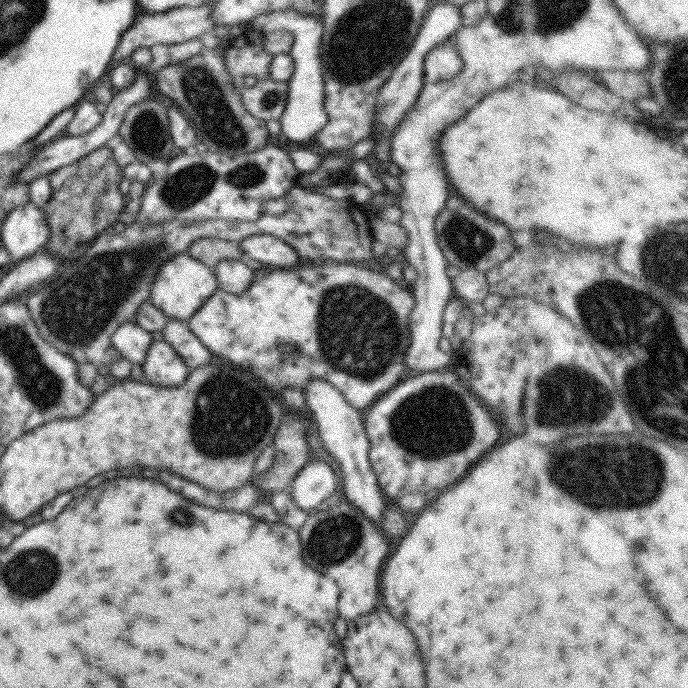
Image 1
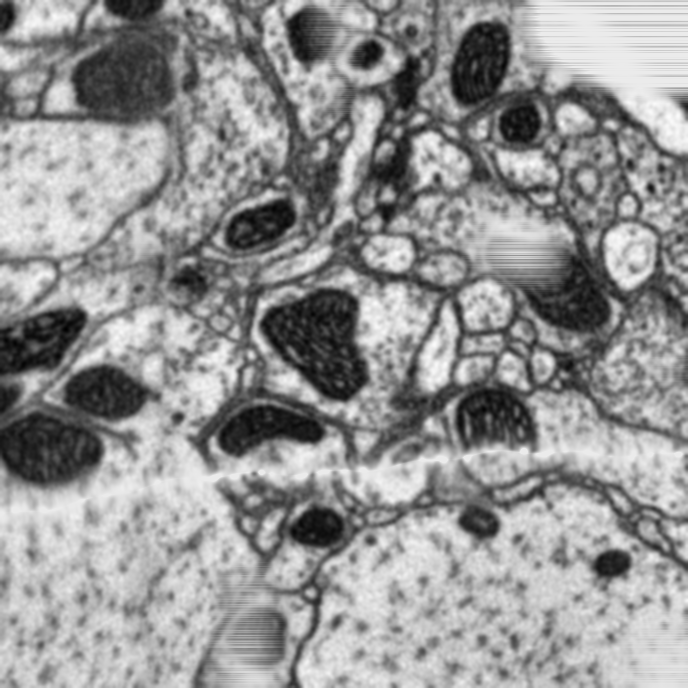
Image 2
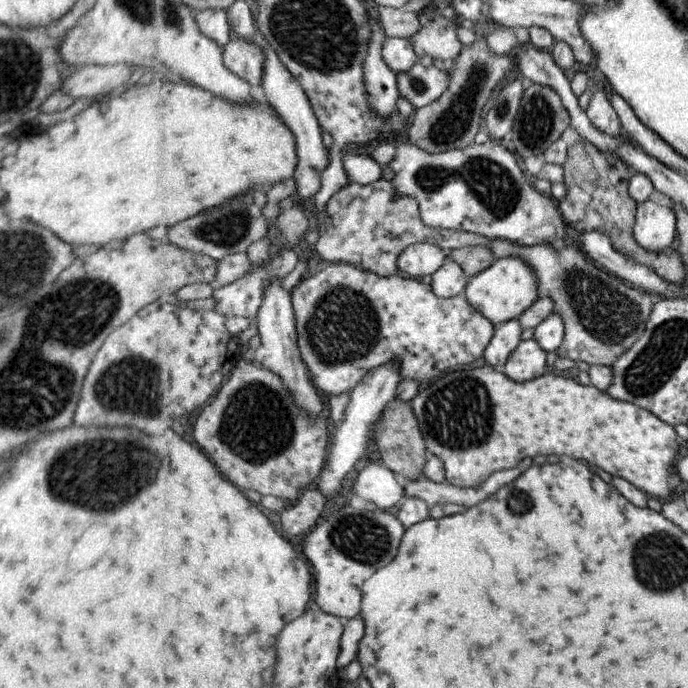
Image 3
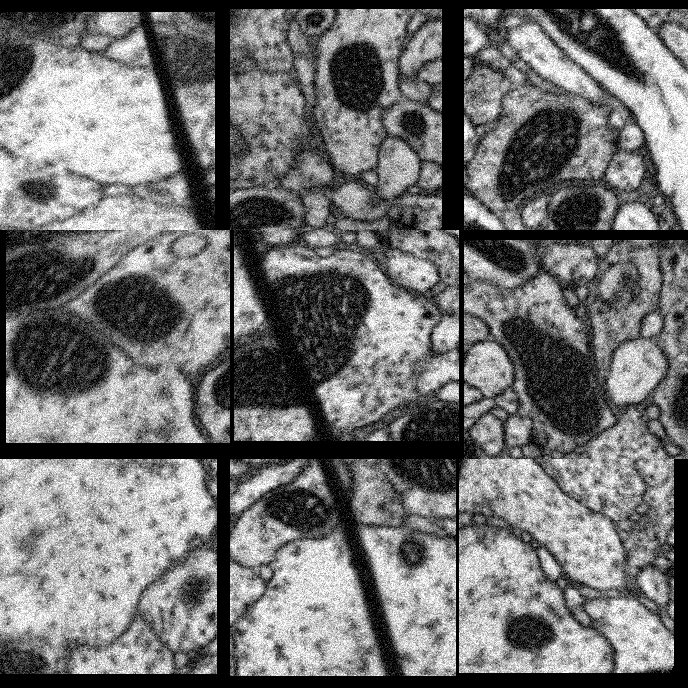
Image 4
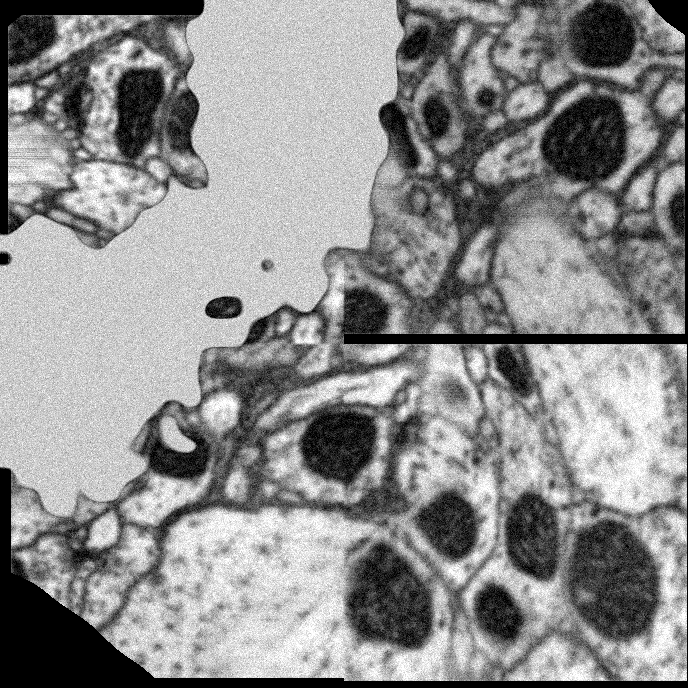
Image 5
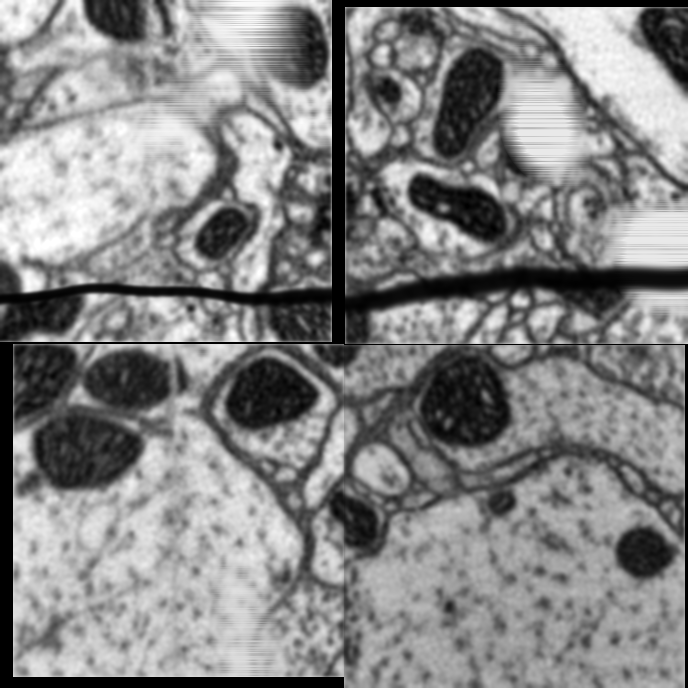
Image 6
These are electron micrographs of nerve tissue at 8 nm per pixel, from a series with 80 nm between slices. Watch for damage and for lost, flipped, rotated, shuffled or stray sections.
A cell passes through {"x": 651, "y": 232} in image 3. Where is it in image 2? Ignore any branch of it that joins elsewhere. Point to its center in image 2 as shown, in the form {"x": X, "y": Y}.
{"x": 631, "y": 251}

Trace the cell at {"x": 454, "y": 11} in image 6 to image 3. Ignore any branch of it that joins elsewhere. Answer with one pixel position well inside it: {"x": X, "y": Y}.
{"x": 527, "y": 8}

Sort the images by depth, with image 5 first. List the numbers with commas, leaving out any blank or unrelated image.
5, 3, 1, 6, 4, 2

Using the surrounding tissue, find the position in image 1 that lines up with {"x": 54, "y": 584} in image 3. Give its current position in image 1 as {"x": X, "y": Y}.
{"x": 639, "y": 579}

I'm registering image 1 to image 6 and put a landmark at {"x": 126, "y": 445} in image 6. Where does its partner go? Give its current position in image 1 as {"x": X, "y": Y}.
{"x": 579, "y": 468}

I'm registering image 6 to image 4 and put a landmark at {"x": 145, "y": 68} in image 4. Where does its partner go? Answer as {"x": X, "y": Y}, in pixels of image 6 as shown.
{"x": 47, "y": 125}

